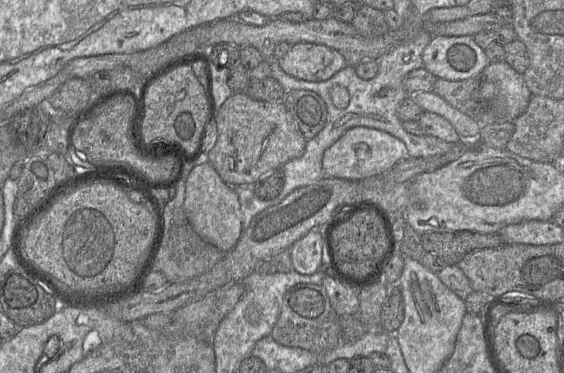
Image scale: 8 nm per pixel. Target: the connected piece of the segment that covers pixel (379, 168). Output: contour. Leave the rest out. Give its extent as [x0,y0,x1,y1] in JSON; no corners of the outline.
[322,127,408,181]

